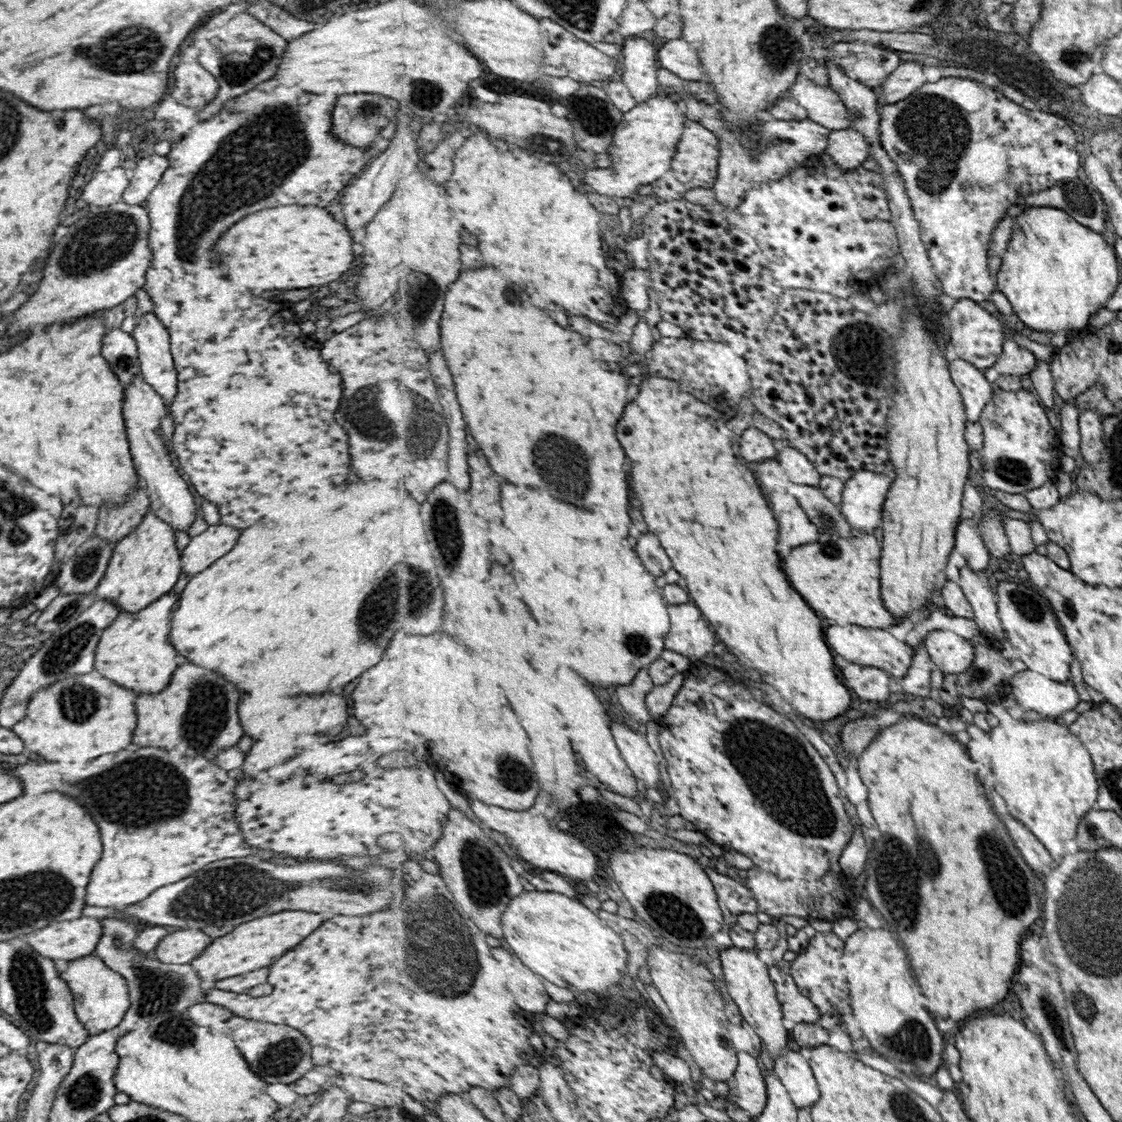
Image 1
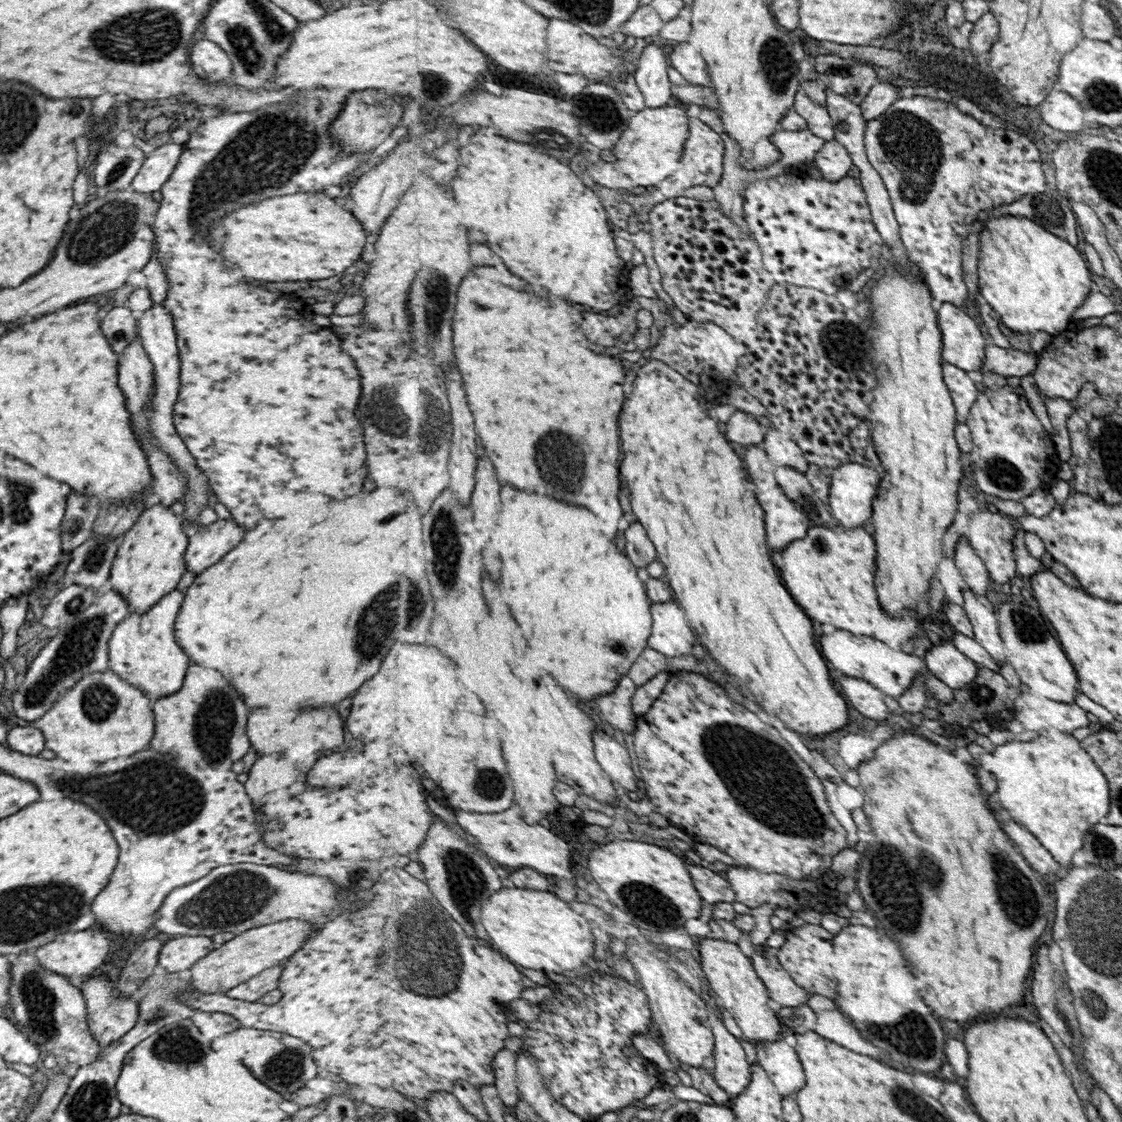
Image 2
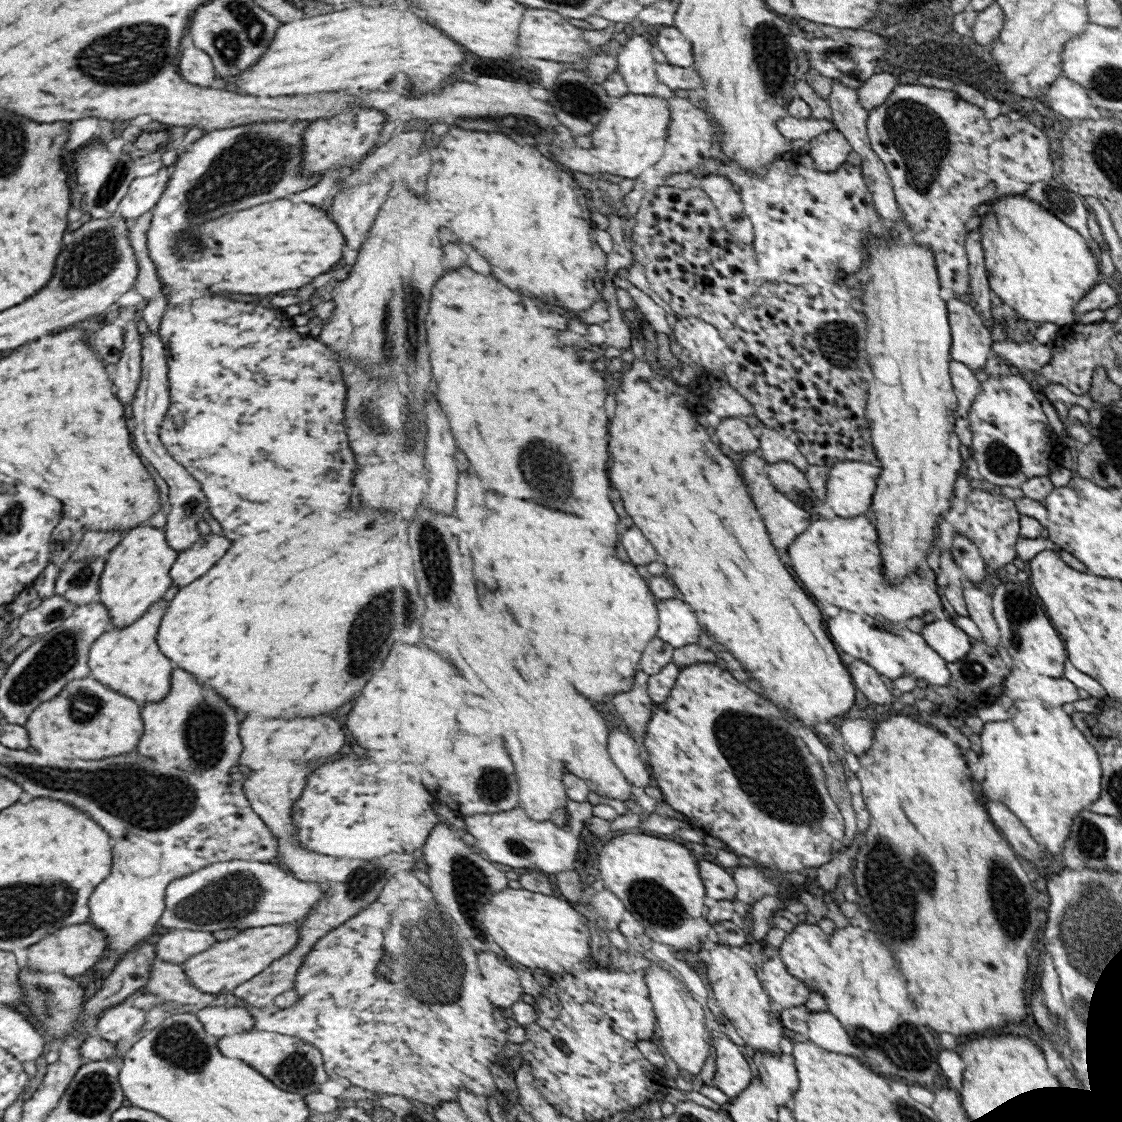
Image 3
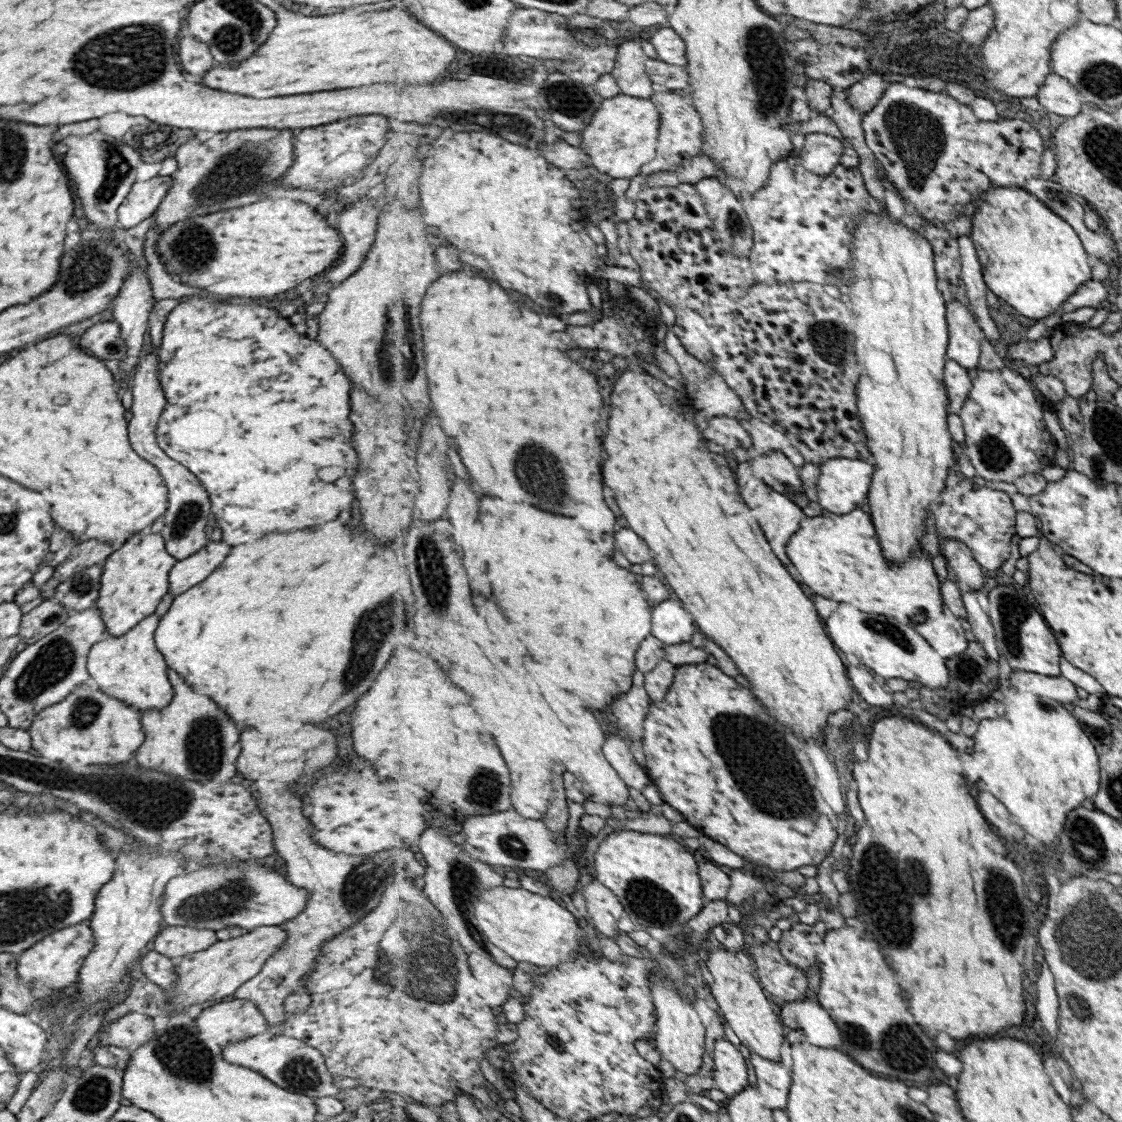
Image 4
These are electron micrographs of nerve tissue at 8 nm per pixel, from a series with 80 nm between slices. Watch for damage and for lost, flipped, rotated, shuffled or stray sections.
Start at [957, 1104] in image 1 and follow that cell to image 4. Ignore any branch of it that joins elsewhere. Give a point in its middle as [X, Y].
[944, 1101]

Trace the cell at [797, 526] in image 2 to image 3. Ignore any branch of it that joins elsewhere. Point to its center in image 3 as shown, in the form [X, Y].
[787, 519]

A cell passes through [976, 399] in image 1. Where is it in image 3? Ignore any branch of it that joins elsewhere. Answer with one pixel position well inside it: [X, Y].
[969, 384]

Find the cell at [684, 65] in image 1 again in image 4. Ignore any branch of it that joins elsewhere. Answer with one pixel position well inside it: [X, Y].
[671, 45]

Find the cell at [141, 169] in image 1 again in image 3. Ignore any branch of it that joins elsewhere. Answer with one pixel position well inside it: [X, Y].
[145, 191]

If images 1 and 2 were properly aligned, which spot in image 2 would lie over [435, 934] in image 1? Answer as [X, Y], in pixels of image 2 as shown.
[427, 935]

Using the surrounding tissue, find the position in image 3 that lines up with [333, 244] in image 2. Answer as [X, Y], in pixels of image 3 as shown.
[315, 250]

